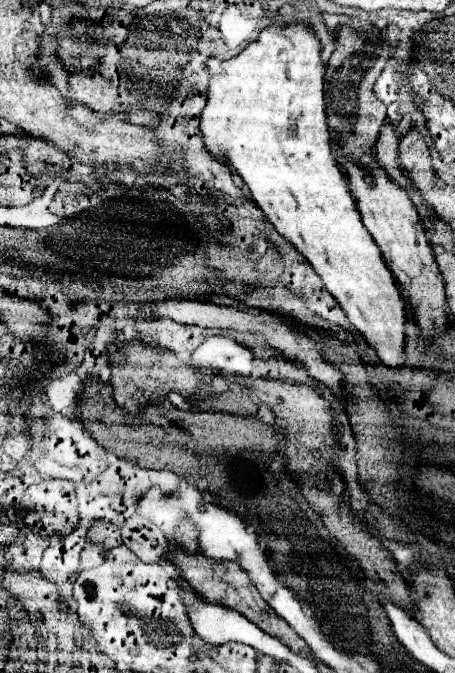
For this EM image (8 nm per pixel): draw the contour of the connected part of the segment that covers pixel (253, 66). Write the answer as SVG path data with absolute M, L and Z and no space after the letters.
M306 24L270 26L260 32L244 52L224 60L220 72L208 82L208 100L200 114L200 132L206 150L232 168L248 190L250 200L266 214L276 232L284 236L316 270L326 290L336 298L350 324L376 350L378 362L388 368L404 368L406 356L406 302L388 270L370 232L366 232L356 200L352 198L344 174L330 146L324 106L324 72L320 62L320 42Z

